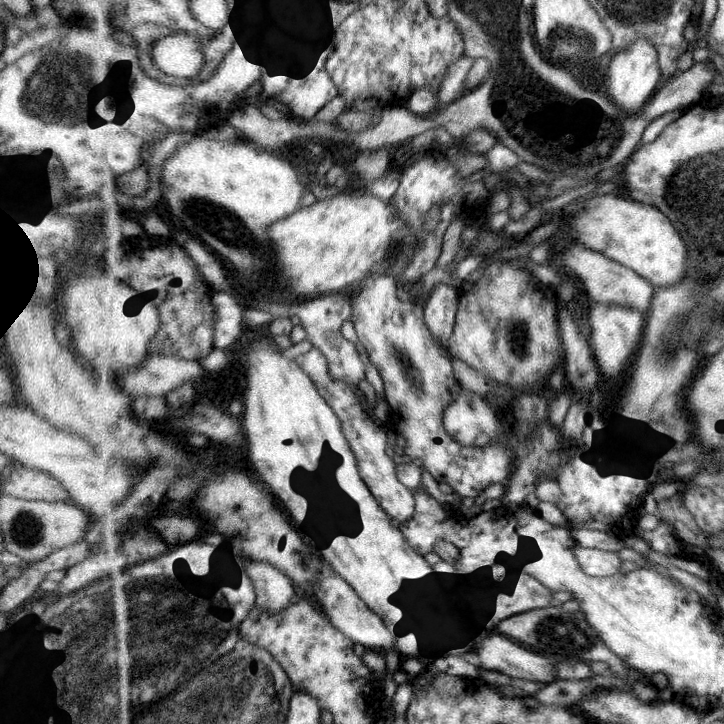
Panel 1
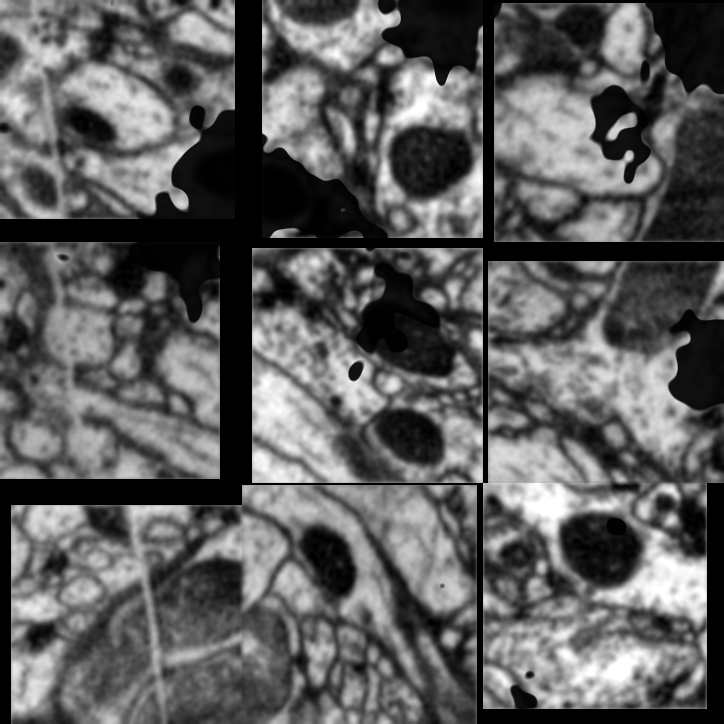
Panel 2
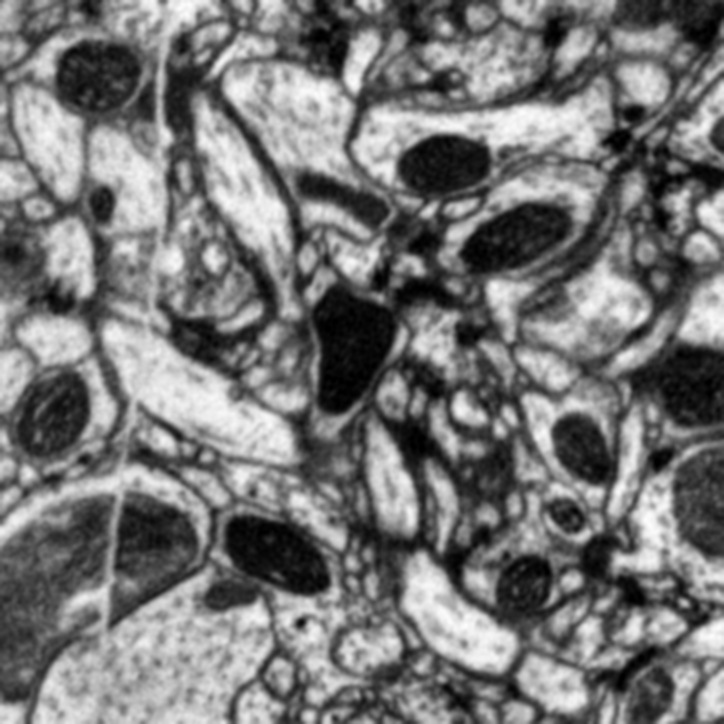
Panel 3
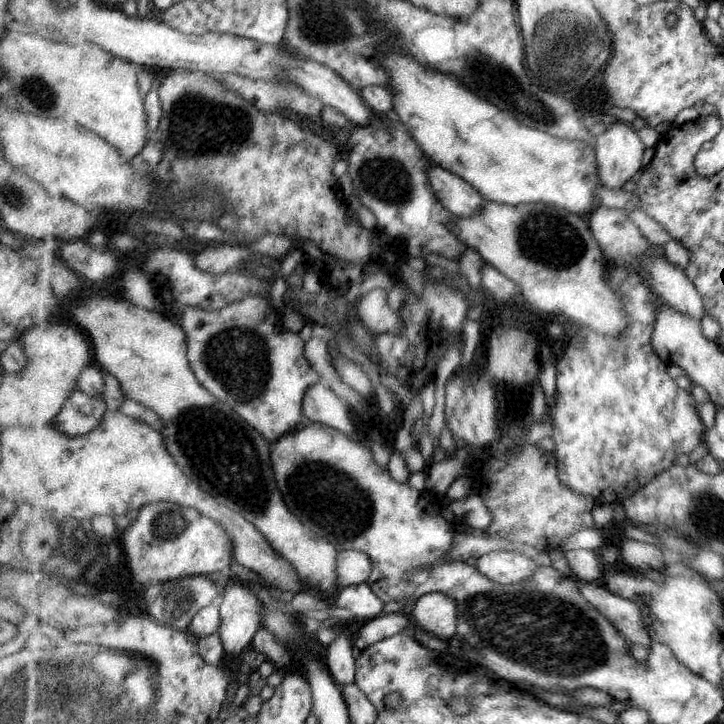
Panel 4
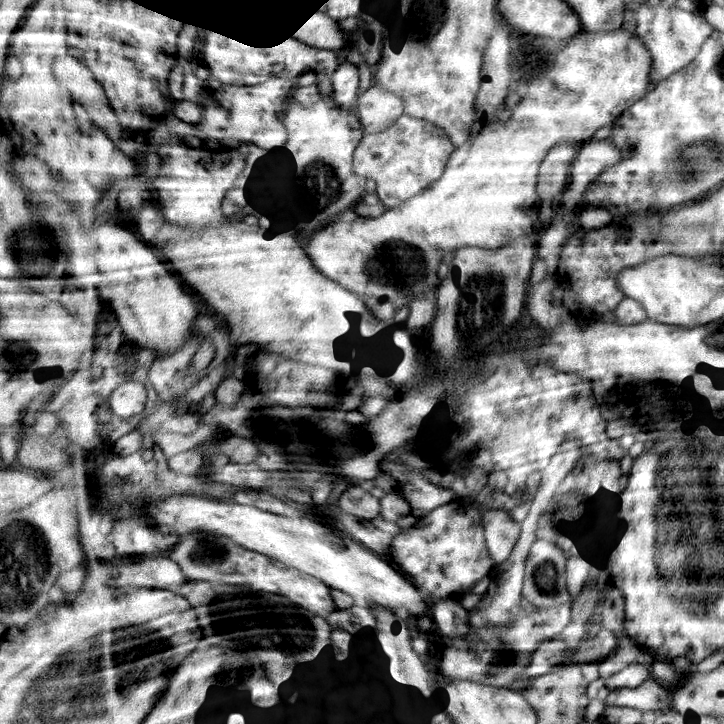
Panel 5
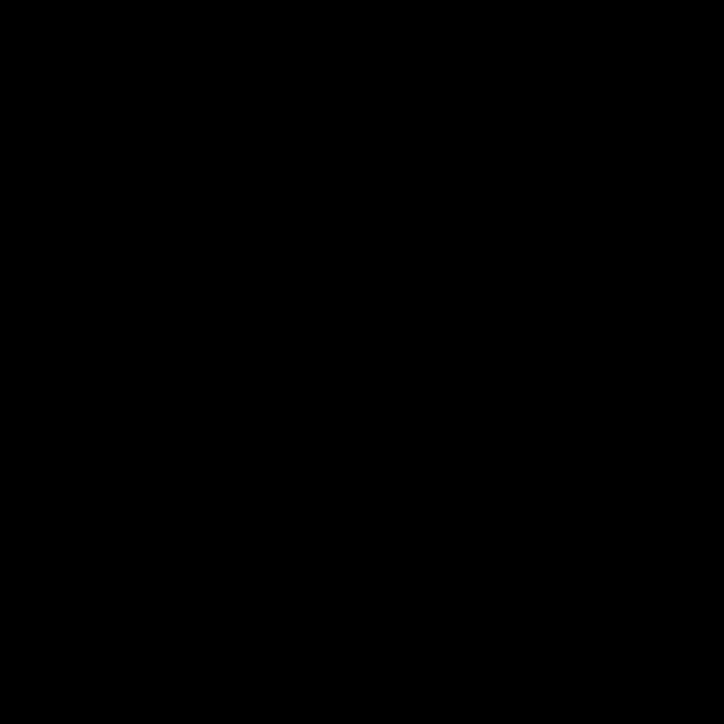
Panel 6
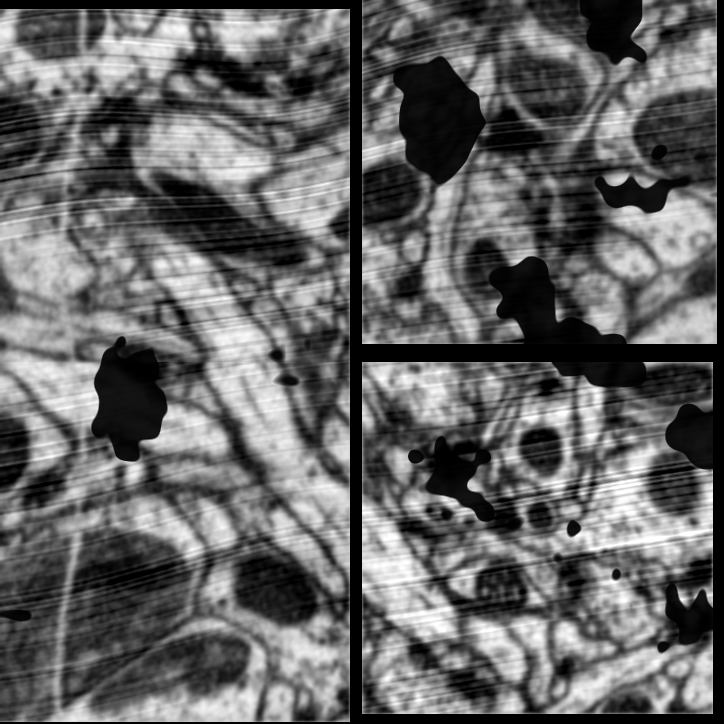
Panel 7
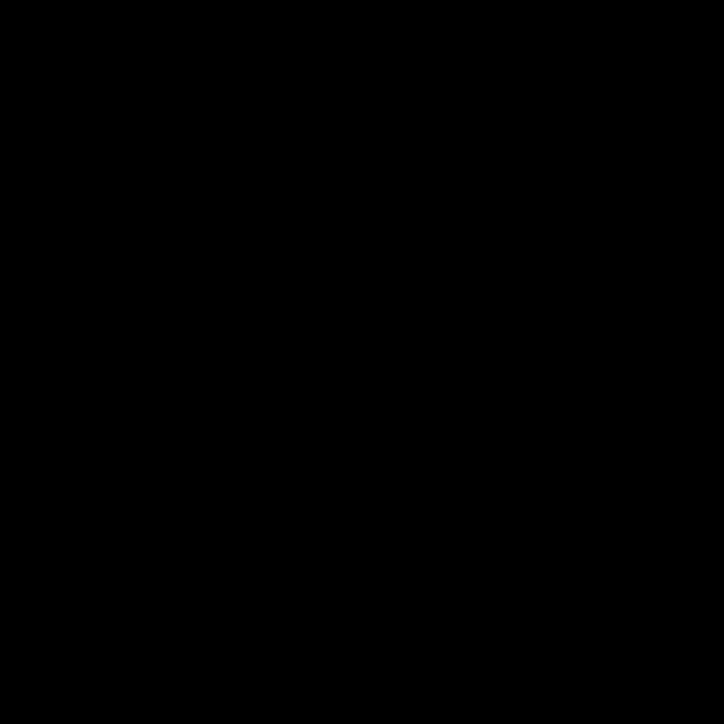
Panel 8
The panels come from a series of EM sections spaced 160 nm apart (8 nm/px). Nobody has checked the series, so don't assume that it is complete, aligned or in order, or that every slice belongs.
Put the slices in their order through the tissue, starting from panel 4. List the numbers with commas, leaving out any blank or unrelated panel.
4, 2, 1, 7, 3, 5

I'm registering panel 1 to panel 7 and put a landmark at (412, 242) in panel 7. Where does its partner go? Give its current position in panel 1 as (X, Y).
(428, 313)

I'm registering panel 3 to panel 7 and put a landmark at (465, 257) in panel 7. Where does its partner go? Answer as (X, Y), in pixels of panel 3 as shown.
(520, 226)

